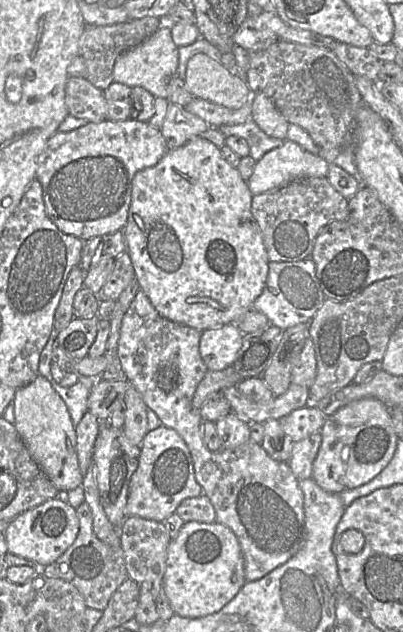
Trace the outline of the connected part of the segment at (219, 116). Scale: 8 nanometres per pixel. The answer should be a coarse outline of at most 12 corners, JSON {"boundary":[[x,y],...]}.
{"boundary":[[255,95],[229,109],[193,98],[185,109],[209,127],[238,125],[251,118]]}

